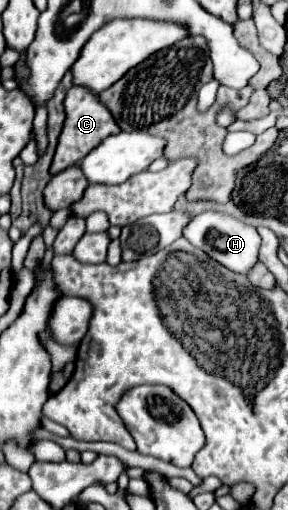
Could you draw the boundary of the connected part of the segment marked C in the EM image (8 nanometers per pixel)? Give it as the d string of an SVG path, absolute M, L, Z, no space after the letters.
M74 85L66 93L64 111L66 111L66 119L64 119L62 133L58 137L58 147L56 147L52 165L50 165L50 175L56 175L56 173L76 165L80 159L84 159L84 155L88 155L106 137L110 137L114 133L120 133L120 127L112 119L110 111L106 107L102 107L102 103L98 103L98 97L94 93L90 93L88 89L84 89L84 87Z

